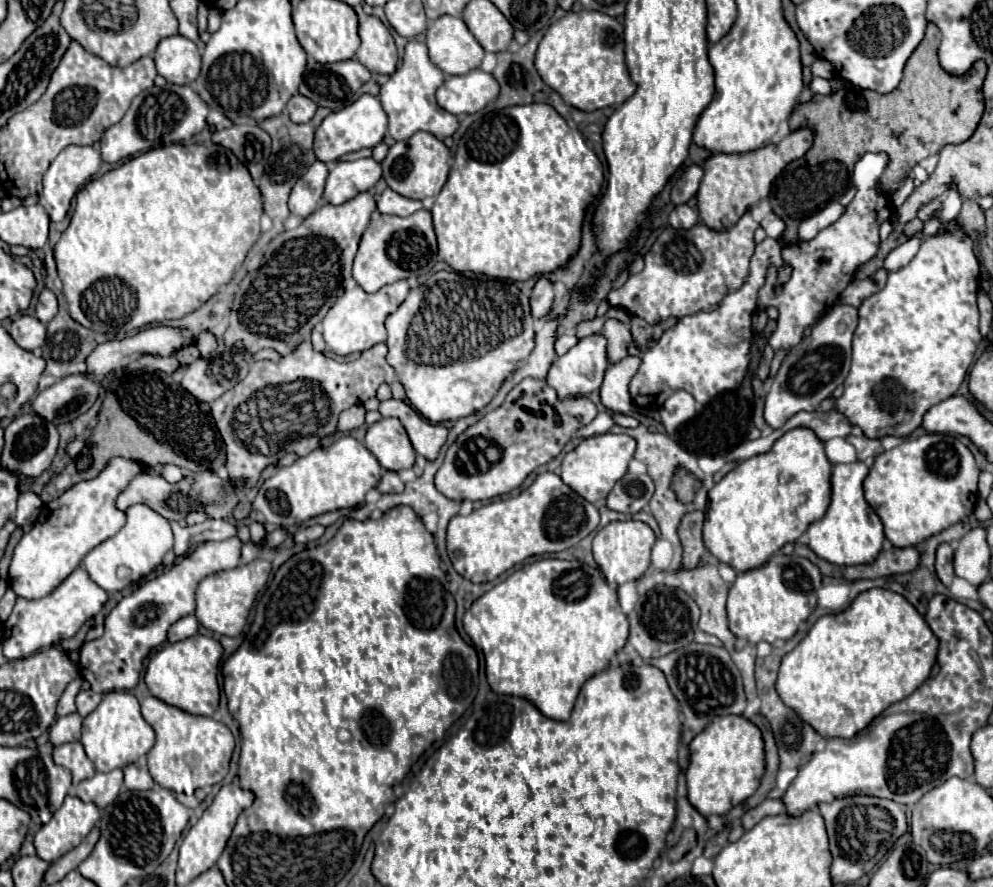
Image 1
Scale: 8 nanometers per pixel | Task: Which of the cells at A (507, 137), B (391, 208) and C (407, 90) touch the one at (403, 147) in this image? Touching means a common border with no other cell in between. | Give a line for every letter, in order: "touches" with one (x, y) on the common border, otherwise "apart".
A: touches (447, 176)
B: touches (402, 194)
C: touches (422, 130)

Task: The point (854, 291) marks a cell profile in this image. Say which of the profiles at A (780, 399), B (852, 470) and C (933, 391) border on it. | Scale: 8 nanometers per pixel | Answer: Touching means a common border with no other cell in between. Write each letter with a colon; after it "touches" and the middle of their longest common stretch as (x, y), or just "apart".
A: touches (848, 304)
B: apart
C: touches (875, 292)

